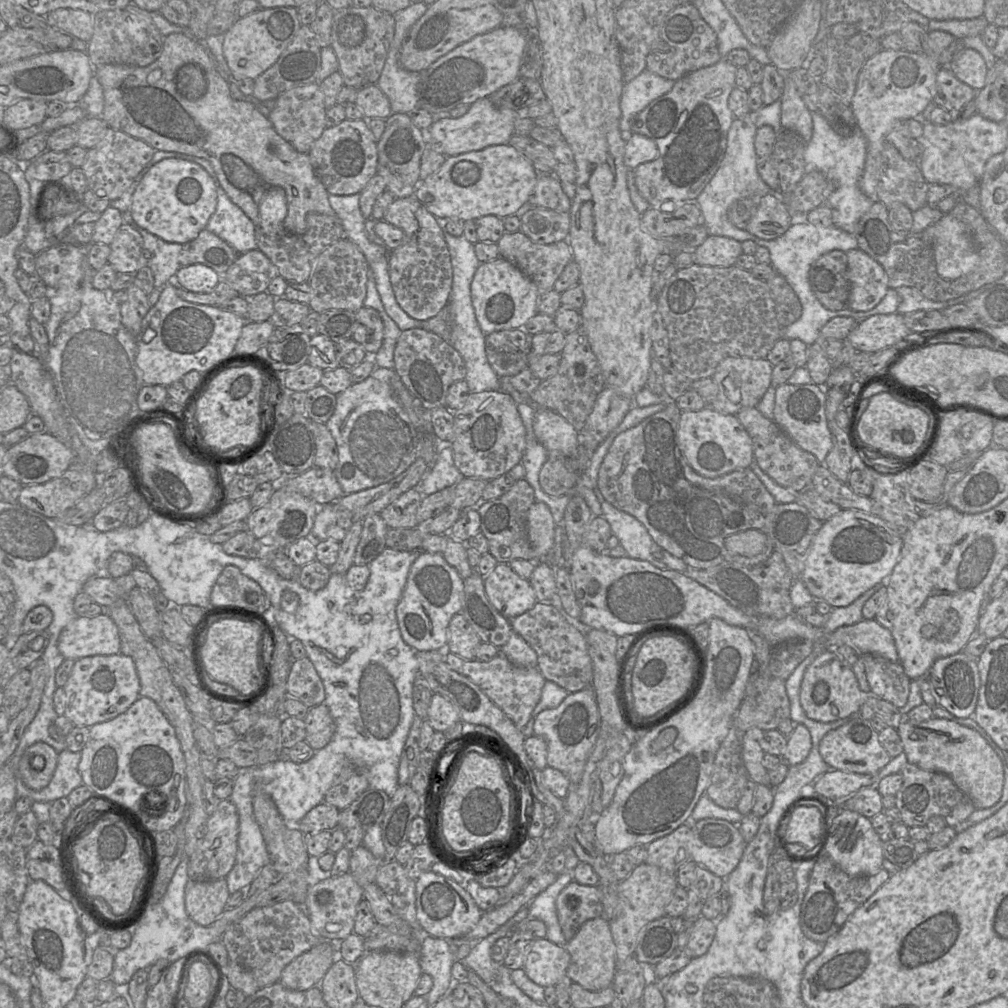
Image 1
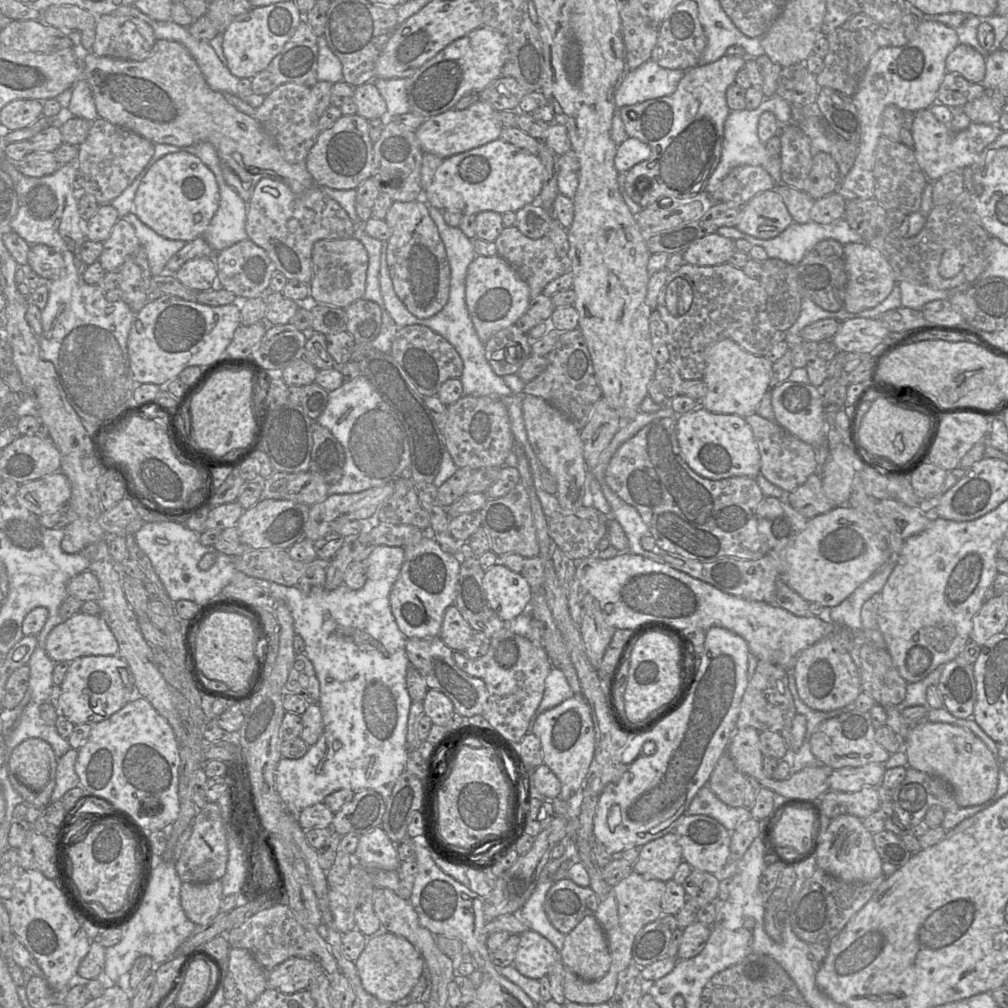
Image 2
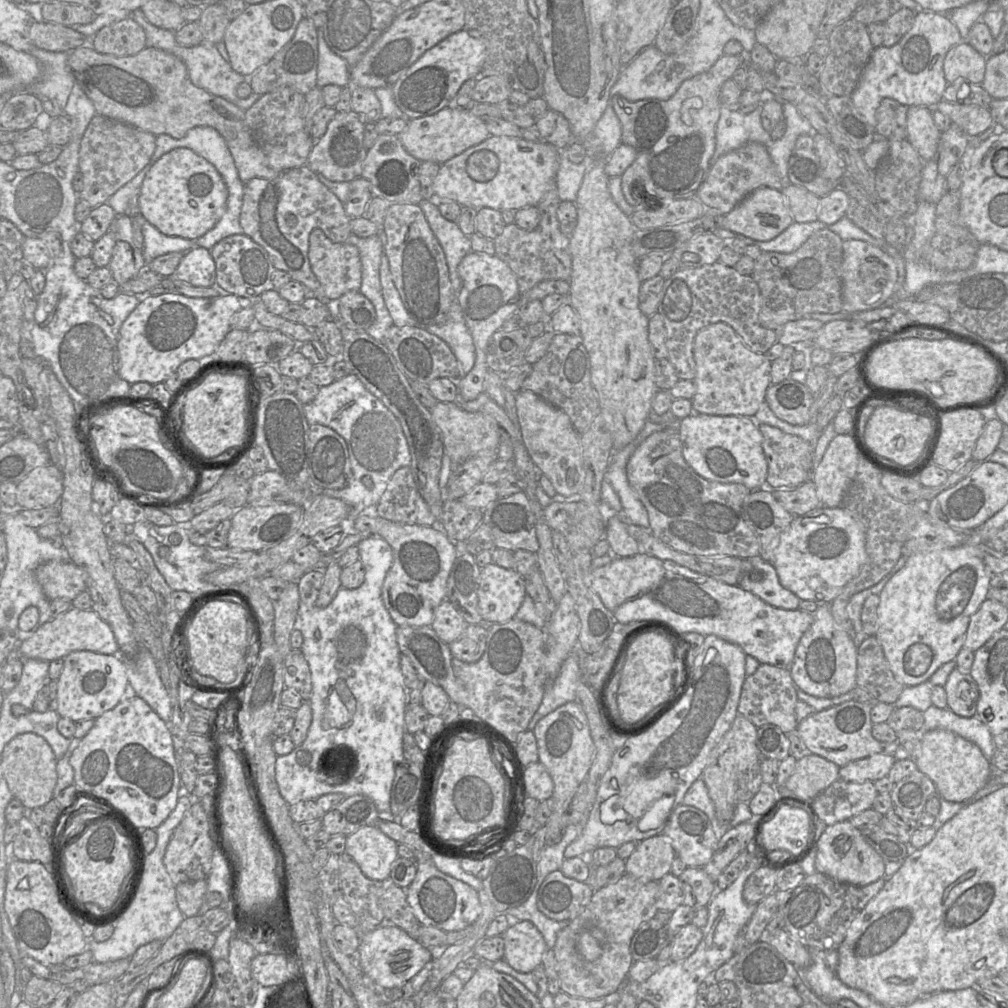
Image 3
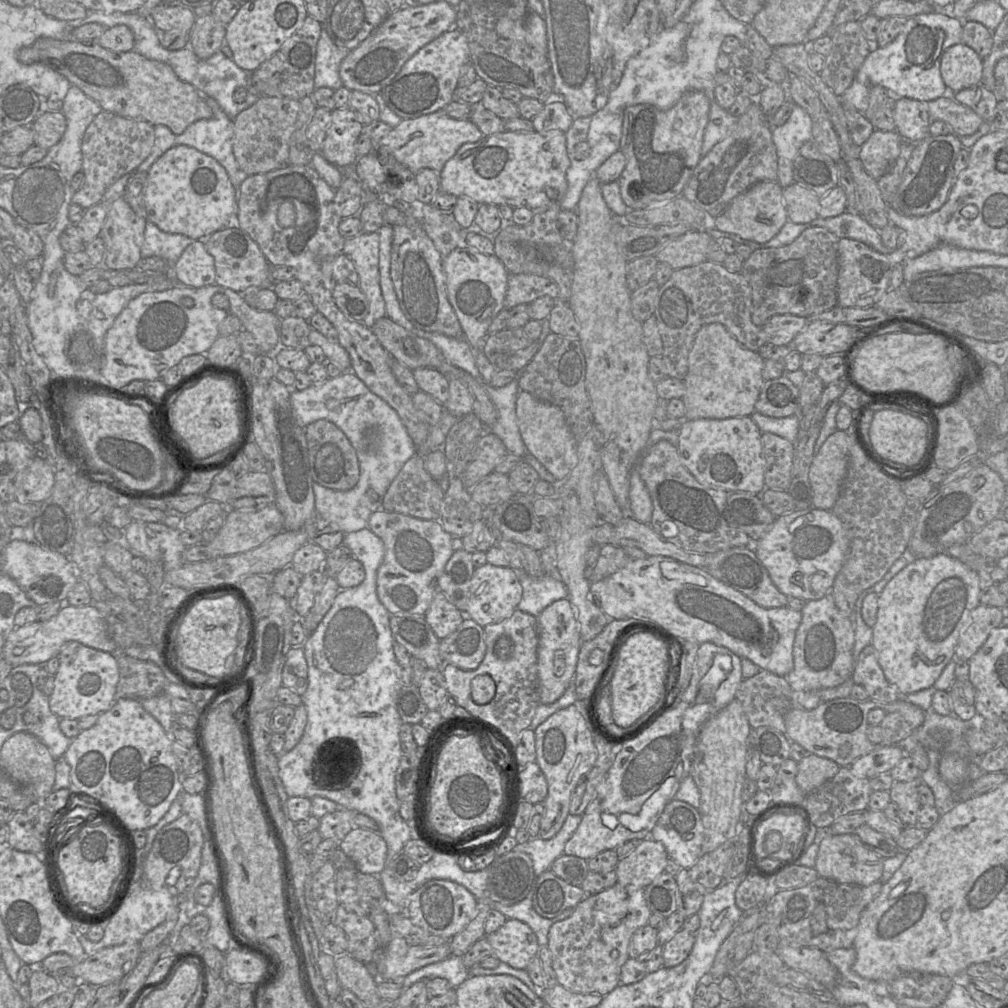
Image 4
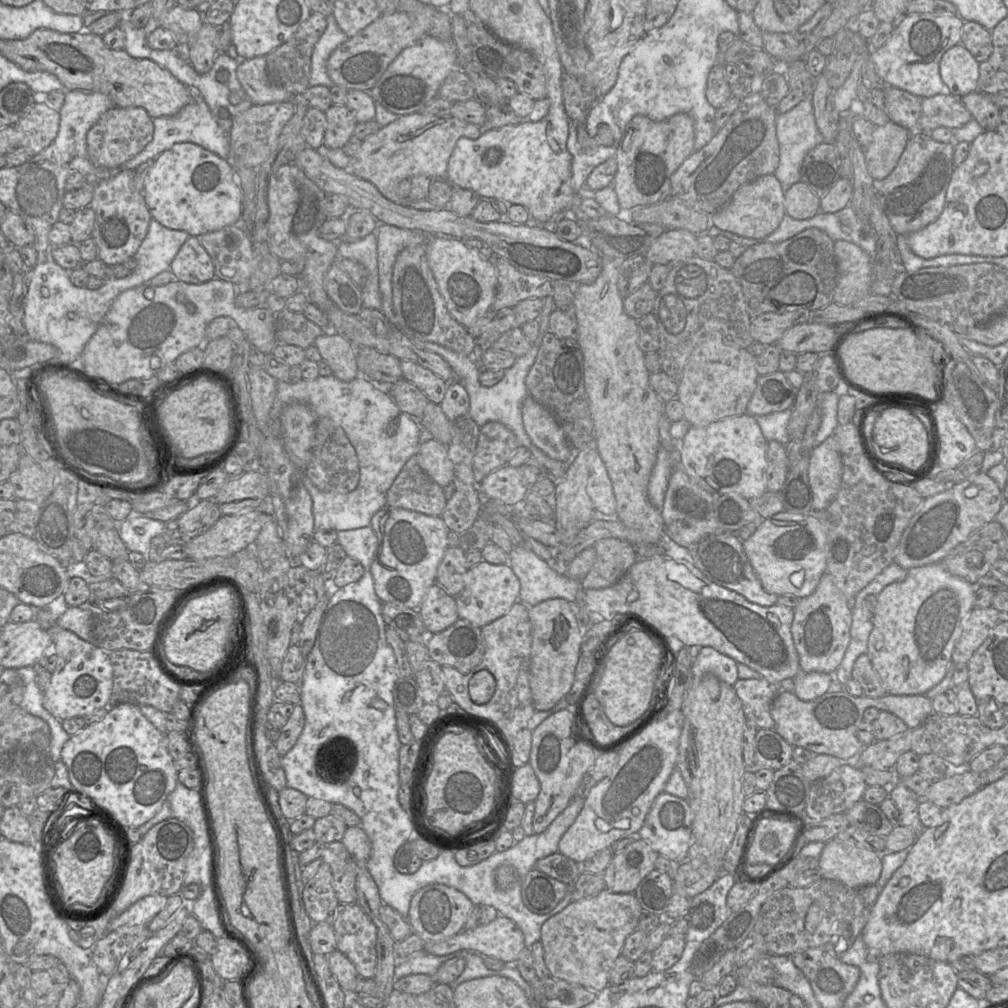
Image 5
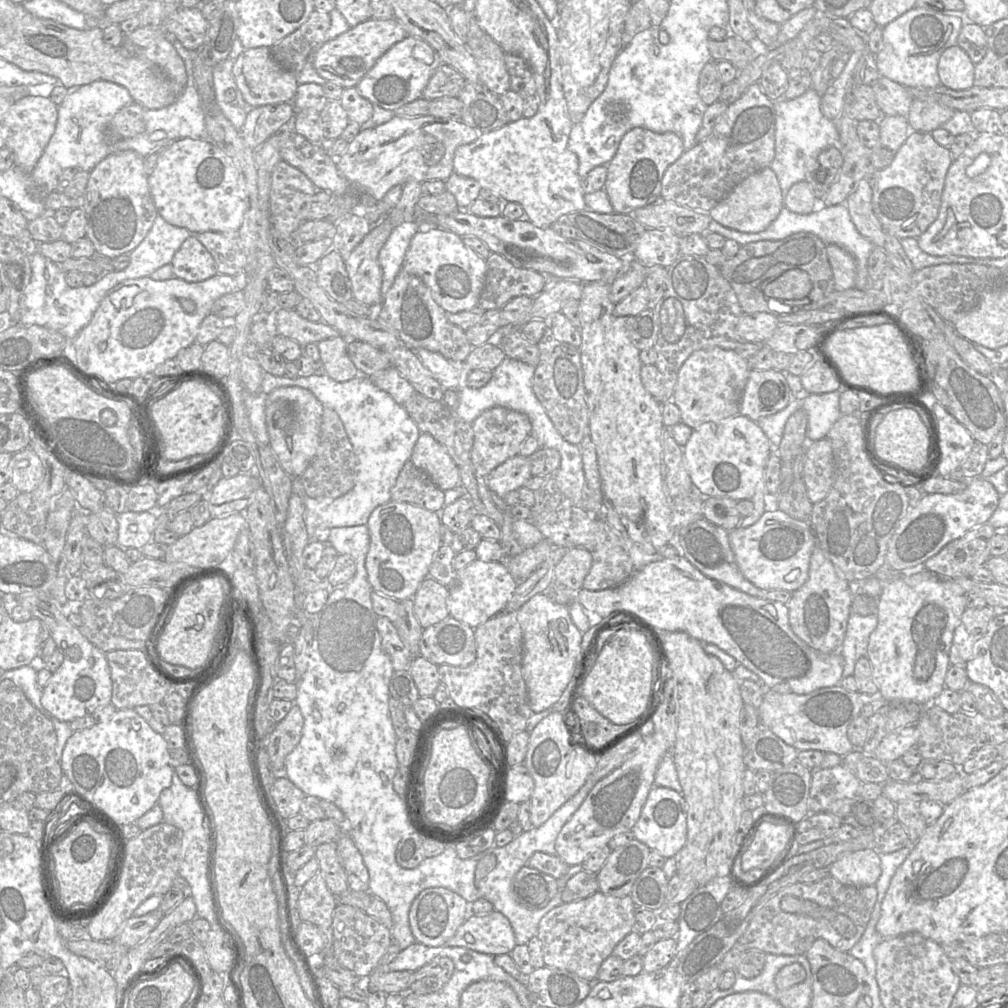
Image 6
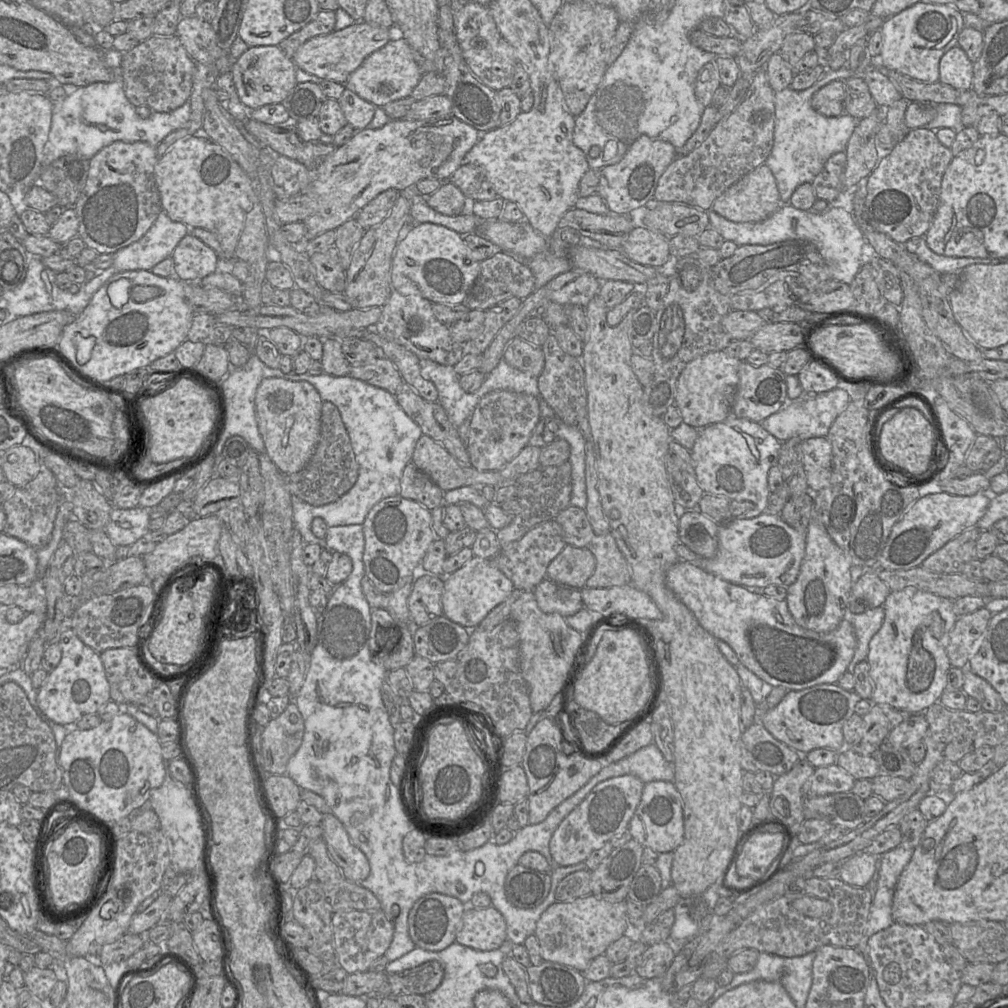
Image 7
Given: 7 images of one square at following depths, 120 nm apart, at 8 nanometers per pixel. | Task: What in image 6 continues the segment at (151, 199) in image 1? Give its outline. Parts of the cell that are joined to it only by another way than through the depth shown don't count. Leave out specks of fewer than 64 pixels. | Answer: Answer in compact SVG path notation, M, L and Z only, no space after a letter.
M182 138L174 141L168 147L160 151L156 166L153 172L148 176L148 185L157 214L171 225L185 228L190 233L212 231L225 234L237 234L239 228L242 225L242 220L246 211L246 191L244 190L242 184L241 174L235 167L232 159L209 139Z

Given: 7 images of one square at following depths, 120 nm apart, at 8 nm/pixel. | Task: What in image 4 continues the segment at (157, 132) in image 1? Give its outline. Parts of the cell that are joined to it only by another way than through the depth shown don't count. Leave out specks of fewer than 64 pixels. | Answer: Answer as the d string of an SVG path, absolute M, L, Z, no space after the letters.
M39 38L32 45L20 49L17 59L23 64L44 63L63 75L73 86L77 86L84 94L95 100L103 111L123 117L144 120L153 126L165 125L174 134L182 134L186 128L200 119L213 117L212 109L201 99L197 88L178 78L168 64L151 60L135 52L114 52L95 42L79 42L76 40L54 40Z

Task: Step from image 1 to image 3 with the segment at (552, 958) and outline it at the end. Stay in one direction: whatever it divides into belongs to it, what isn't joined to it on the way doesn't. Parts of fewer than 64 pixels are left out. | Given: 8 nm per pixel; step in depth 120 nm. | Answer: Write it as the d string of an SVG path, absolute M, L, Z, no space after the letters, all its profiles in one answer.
M512 921L501 935L504 940L503 960L517 972L532 973L542 965L548 947L542 934L529 921Z

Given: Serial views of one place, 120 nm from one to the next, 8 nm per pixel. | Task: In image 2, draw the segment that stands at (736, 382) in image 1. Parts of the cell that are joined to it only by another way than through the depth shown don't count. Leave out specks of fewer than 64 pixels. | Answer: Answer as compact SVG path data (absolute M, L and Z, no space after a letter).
M722 339L710 344L705 350L706 368L702 380L707 386L705 397L699 406L710 412L748 417L764 394L771 390L772 365L765 356L756 356L741 348L731 339Z

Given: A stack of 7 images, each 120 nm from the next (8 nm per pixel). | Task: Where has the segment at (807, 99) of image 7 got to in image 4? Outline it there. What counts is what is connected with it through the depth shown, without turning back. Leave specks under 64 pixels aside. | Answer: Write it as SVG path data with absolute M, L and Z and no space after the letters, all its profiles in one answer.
M794 105L787 122L771 126L772 139L778 158L777 182L784 189L794 183L793 163L800 147L812 138L813 120L807 111Z

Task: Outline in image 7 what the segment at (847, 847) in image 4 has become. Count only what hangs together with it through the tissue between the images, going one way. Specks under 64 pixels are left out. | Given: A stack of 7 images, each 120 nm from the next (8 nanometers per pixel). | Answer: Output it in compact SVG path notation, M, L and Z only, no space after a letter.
M865 851L851 856L843 862L840 879L851 886L865 887L877 870L878 857Z

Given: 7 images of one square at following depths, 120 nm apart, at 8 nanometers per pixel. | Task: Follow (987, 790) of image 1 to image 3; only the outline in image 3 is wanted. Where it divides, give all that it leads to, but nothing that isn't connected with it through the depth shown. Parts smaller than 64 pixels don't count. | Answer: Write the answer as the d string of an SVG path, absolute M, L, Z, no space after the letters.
M944 729L921 733L919 755L911 759L917 770L934 782L937 795L950 802L962 802L972 797L992 776L991 763L976 744Z

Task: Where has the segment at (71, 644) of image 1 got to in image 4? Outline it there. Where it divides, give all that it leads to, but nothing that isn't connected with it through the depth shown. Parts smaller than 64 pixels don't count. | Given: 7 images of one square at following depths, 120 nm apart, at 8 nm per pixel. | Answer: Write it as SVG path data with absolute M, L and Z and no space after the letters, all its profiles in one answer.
M93 605L65 606L50 620L37 620L21 627L15 627L8 635L2 658L12 666L23 664L45 664L58 656L63 645L69 641L77 641L85 646L98 650L117 653L118 647L108 634L108 625L101 612Z

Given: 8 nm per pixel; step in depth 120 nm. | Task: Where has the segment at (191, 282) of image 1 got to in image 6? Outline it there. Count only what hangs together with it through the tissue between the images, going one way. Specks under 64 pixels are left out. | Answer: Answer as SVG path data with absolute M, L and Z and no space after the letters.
M189 236L172 259L174 276L187 282L200 282L216 275L215 261L205 246Z

